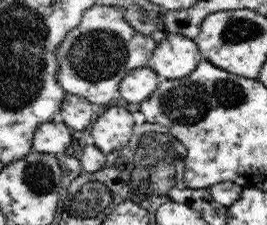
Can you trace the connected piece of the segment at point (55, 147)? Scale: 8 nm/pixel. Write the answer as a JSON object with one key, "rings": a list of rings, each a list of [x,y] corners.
{"rings":[[[43,123],[34,133],[32,152],[55,154],[65,151],[71,145],[71,129],[65,124]]]}

